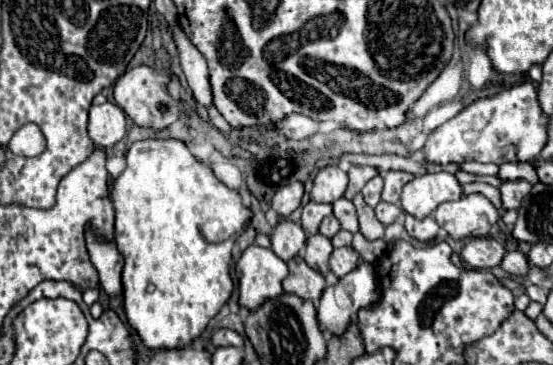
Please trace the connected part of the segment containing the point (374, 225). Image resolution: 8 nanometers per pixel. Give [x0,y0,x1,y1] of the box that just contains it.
[353,194,385,242]

